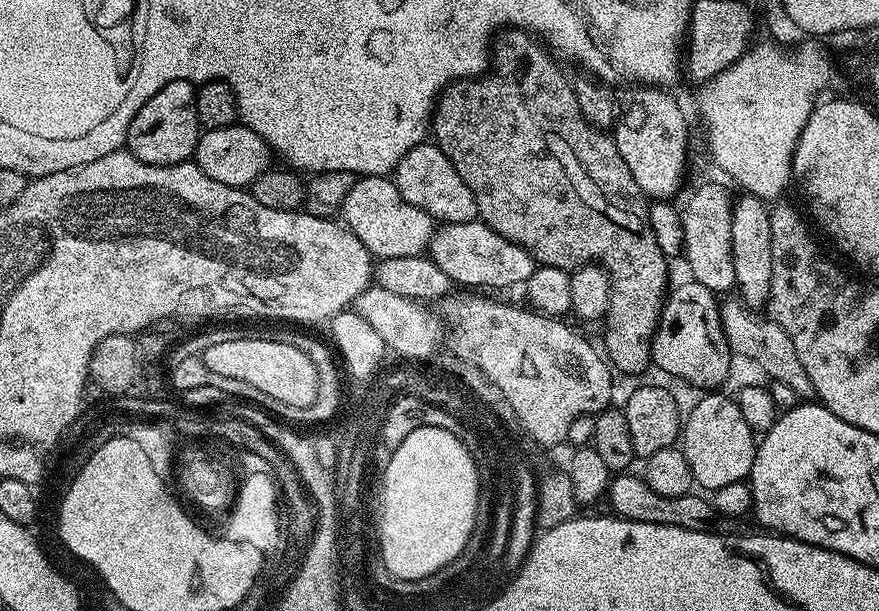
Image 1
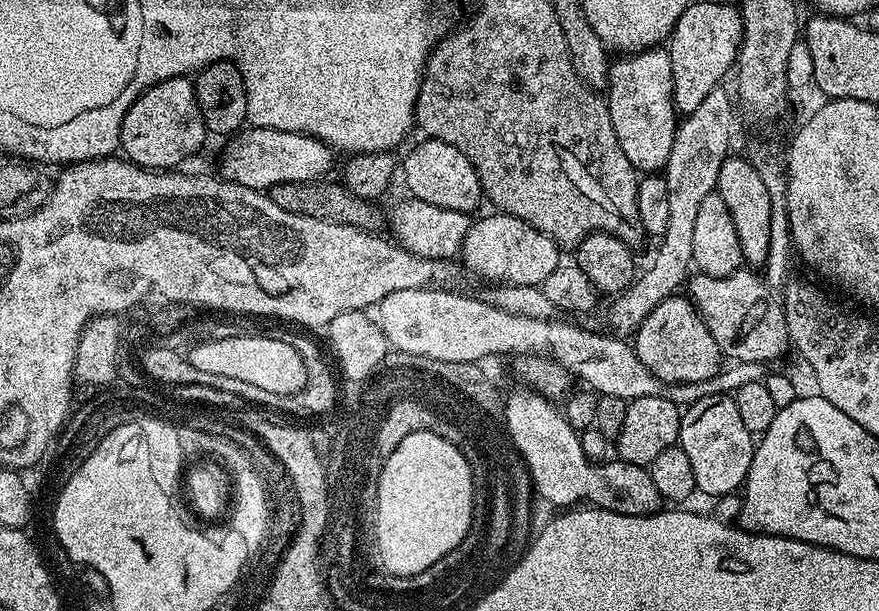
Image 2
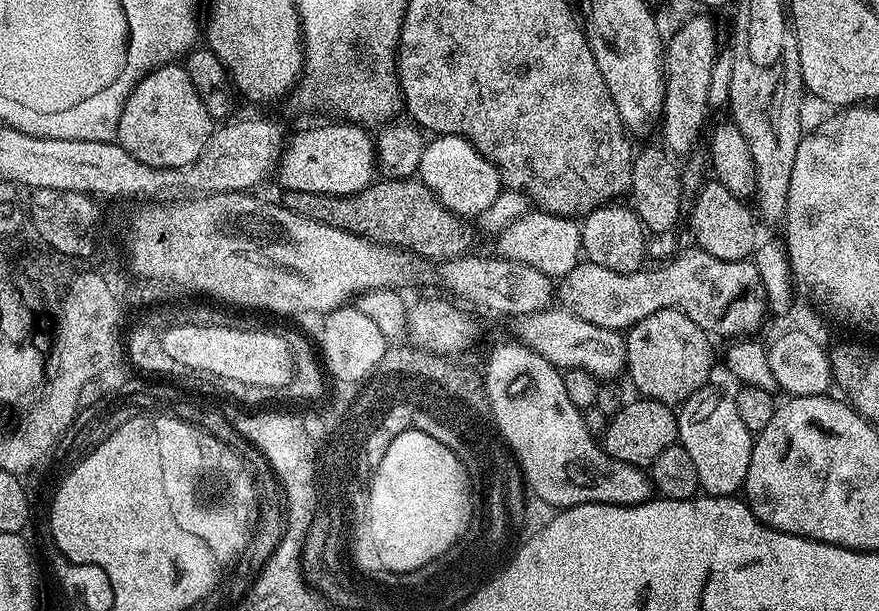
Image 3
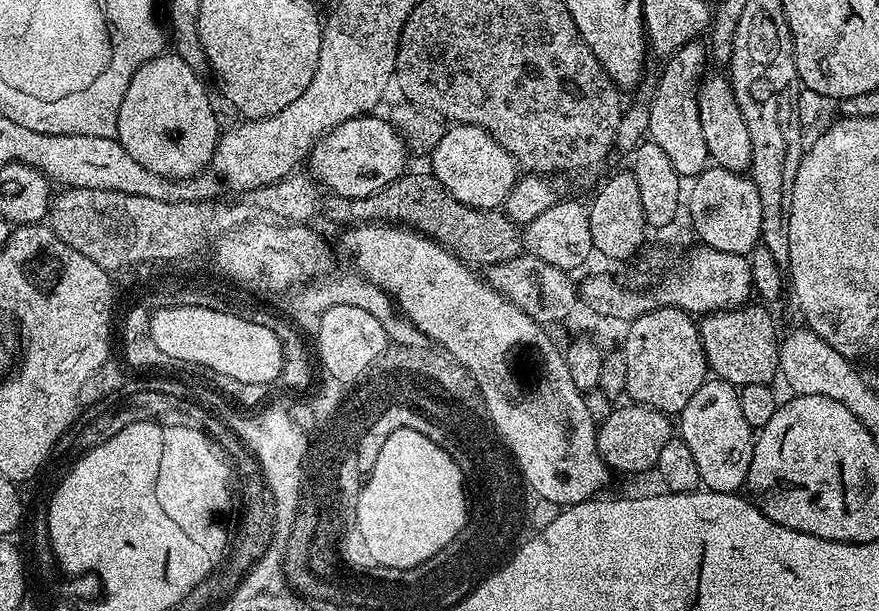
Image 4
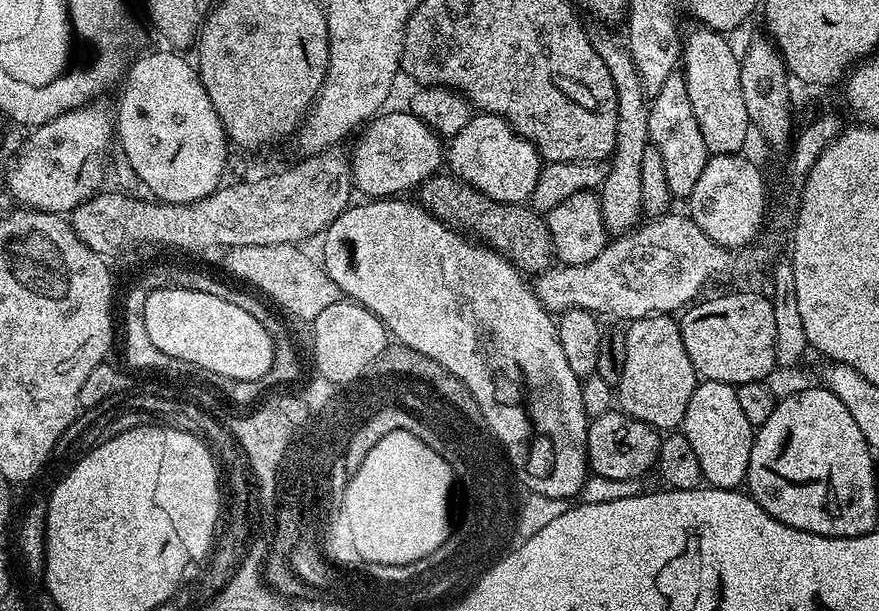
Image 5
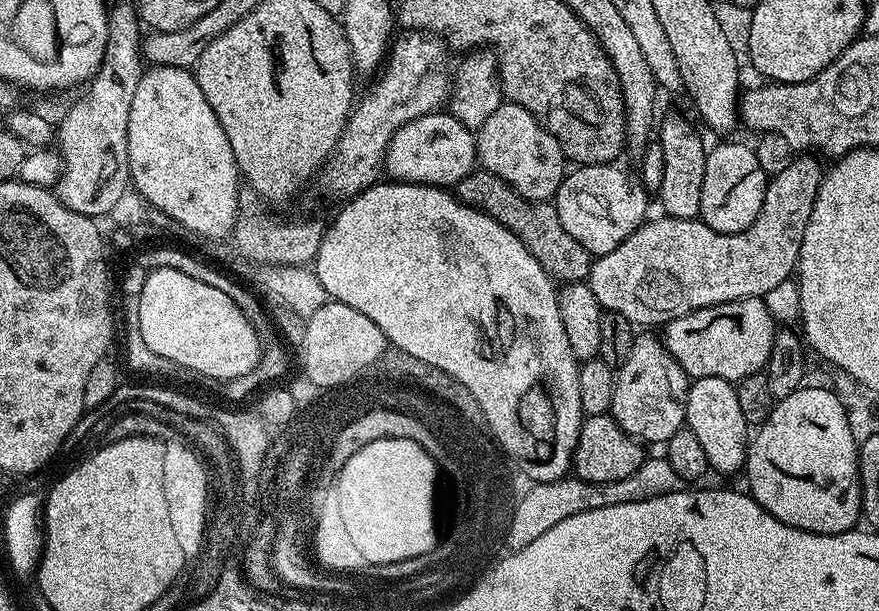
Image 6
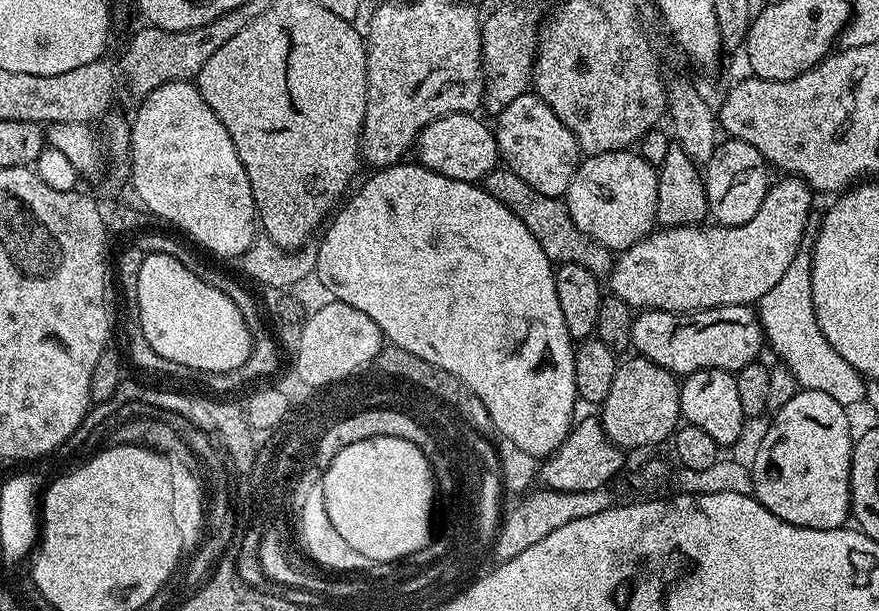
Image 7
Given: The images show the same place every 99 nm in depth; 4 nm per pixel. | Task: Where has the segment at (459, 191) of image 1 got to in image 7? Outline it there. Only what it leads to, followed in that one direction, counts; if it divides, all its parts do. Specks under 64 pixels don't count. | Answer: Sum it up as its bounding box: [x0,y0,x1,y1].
[494,94,582,198]

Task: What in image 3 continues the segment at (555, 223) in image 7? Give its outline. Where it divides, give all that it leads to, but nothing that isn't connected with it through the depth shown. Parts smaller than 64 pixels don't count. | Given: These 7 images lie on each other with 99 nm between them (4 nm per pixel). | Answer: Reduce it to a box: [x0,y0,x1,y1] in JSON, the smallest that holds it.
[283,178,469,260]

